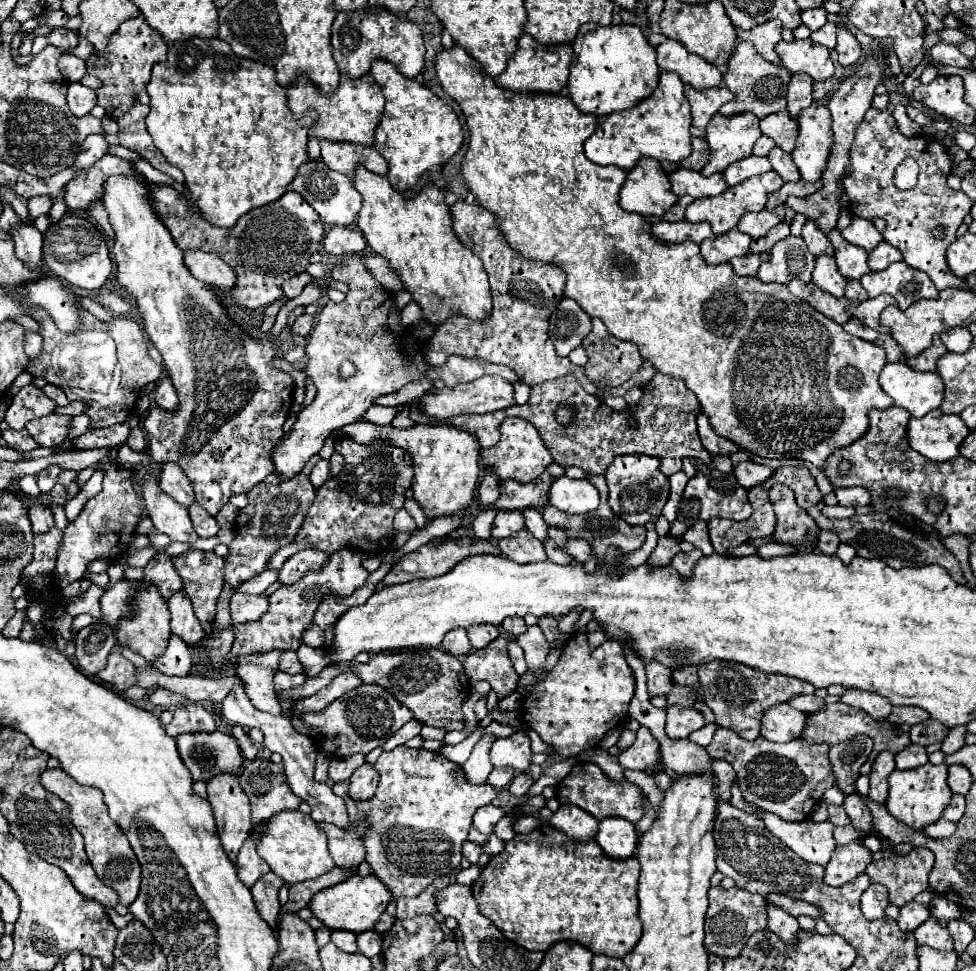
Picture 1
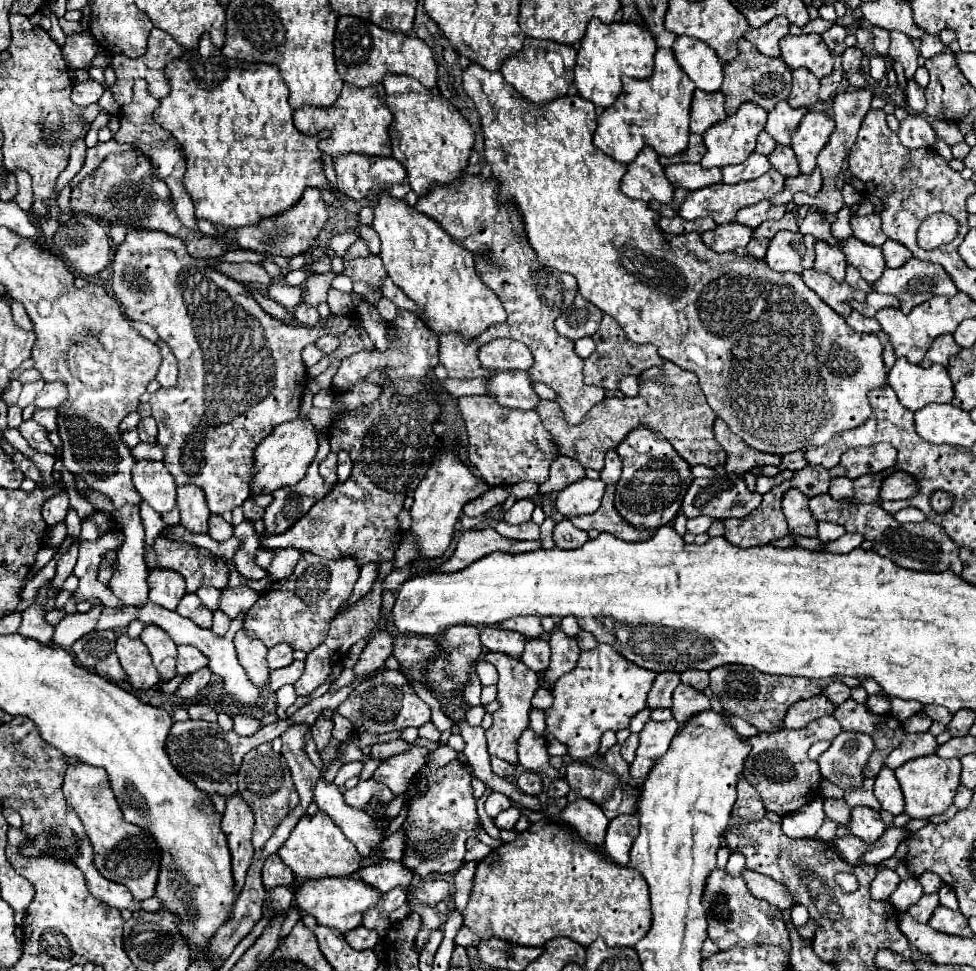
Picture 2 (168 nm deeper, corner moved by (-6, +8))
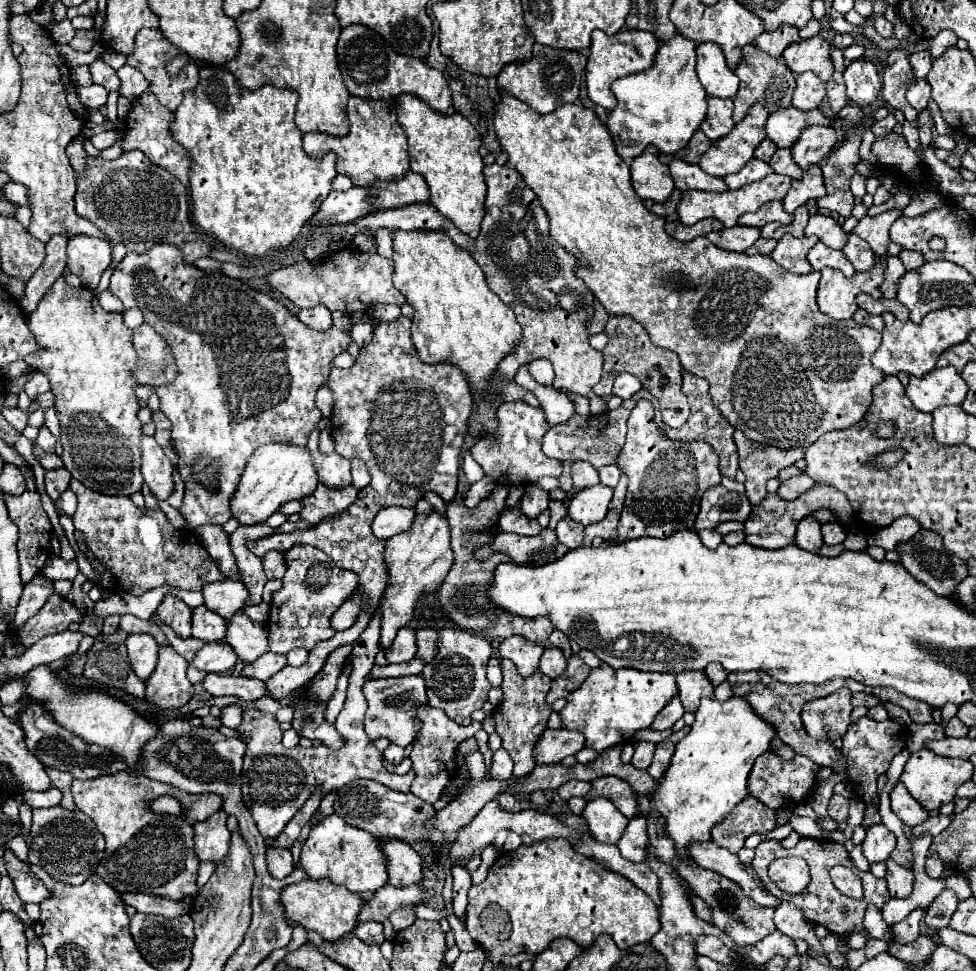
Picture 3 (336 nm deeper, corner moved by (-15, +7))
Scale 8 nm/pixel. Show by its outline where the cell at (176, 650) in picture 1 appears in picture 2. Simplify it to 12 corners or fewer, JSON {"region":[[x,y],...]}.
{"region":[[178,646],[178,674],[188,676],[208,662],[196,646]]}

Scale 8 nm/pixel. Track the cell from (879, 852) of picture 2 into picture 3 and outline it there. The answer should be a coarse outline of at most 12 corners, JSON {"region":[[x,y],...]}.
{"region":[[955,813],[929,817],[913,827],[915,835],[939,835],[949,827]]}

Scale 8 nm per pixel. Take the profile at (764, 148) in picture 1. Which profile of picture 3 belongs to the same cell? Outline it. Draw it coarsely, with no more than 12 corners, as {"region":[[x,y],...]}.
{"region":[[769,139],[761,141],[755,149],[755,157],[767,161],[775,153],[775,147]]}

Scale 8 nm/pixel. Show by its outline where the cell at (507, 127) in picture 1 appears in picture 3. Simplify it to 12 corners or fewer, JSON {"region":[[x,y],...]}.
{"region":[[593,109],[495,131],[611,315],[749,439],[863,419],[881,333],[819,273],[679,243]]}

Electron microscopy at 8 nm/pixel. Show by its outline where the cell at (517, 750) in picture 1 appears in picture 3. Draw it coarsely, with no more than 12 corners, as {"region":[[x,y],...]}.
{"region":[[549,729],[535,745],[535,759],[561,763],[585,747],[579,731]]}

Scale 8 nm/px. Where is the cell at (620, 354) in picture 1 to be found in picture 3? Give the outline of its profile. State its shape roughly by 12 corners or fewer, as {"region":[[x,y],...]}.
{"region":[[629,315],[609,319],[603,377],[609,397],[619,373],[635,375],[659,399],[663,423],[689,417],[681,363],[651,343]]}

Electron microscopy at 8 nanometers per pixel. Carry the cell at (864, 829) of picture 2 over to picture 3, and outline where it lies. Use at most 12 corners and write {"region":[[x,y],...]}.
{"region":[[883,823],[867,829],[861,849],[869,865],[885,863],[897,845]]}

